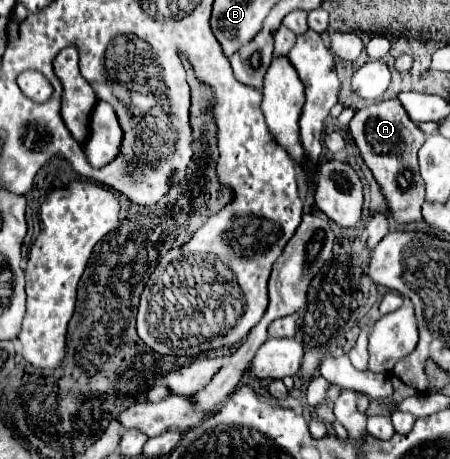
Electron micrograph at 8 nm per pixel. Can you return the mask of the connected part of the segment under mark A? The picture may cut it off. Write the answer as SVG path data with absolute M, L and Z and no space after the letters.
M388 99L356 111L348 131L380 187L390 217L398 223L418 221L424 203L424 181L420 177L416 153L424 143L424 133L414 121L410 121L402 103L398 99Z

